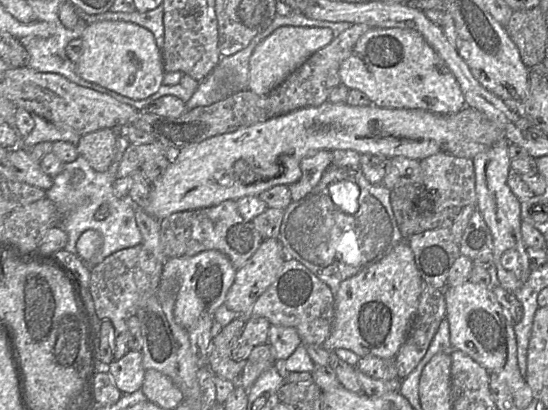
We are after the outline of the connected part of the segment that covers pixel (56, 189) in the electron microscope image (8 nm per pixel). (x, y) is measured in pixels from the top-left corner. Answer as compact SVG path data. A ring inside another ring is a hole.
M118 136L114 160L104 172L95 171L82 156L79 156L73 162L64 163L63 171L54 177L53 186L46 190L46 197L54 204L60 204L62 209L67 209L67 212L73 209L69 216L62 221L61 225L56 225L67 233L68 240L64 247L66 251L77 254L77 240L88 229L96 230L102 235L103 244L100 250L86 262L90 269L114 252L142 243L142 234L134 215L135 205L130 201L128 196L124 198L116 197L113 187L120 162L129 144L128 139ZM78 170L83 173L83 179L76 186L73 186L71 178L75 171Z

